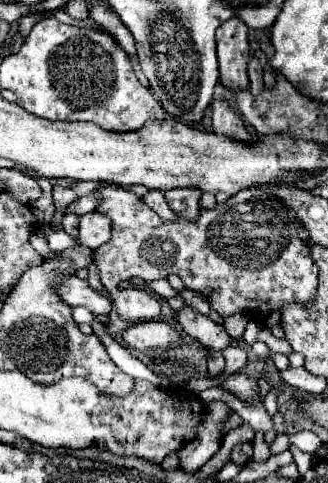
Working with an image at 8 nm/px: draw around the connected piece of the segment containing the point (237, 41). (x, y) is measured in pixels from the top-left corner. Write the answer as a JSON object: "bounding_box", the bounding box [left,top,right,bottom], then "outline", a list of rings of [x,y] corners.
{"bounding_box":[218,18,250,90],"outline":[[[232,18],[218,28],[218,70],[220,82],[230,90],[248,90],[246,66],[250,60],[248,28],[240,18]]]}

